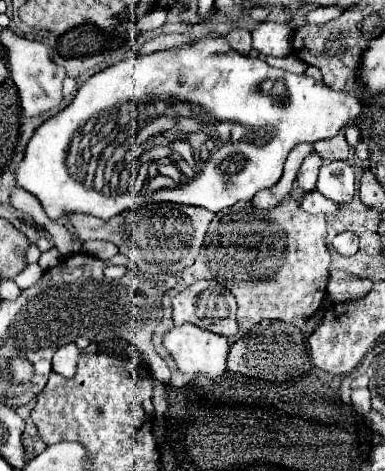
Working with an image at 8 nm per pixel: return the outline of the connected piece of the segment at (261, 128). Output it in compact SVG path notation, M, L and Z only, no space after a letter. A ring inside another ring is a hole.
M208 35L180 49L168 49L168 51L120 61L90 77L78 89L76 97L66 109L62 109L58 115L44 121L34 131L34 135L26 145L24 159L16 169L16 183L40 201L40 205L44 207L50 219L84 213L108 221L122 211L136 209L148 203L162 203L162 201L196 205L212 213L218 213L226 207L232 207L238 201L252 201L256 191L276 185L278 179L282 177L284 161L294 145L316 143L322 139L336 137L348 125L358 125L362 121L362 109L364 109L364 99L360 99L352 91L336 91L322 81L320 83L314 81L308 75L294 75L270 67L264 59L252 59L232 51L222 35ZM264 79L282 81L286 87L284 99L264 95L260 91L260 83ZM156 101L162 101L166 105L170 101L188 103L200 107L210 117L206 117L206 123L196 121L190 129L180 125L176 127L182 131L182 135L190 135L188 141L192 147L192 173L184 177L182 183L178 183L176 187L158 189L152 195L130 193L126 189L120 189L118 185L118 177L122 171L116 171L116 163L120 159L122 147L126 143L134 145L140 133L144 131L148 123L146 119L148 113L142 111L146 111L146 105L154 105Z

